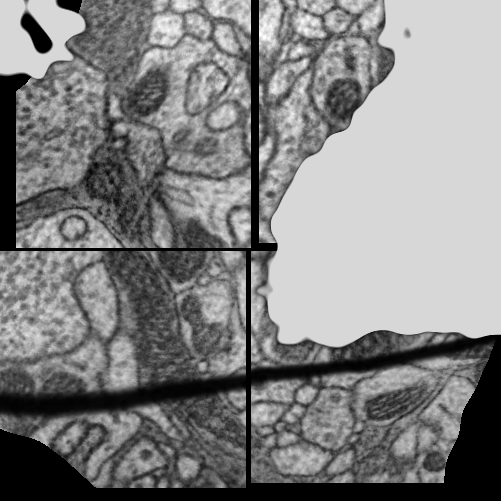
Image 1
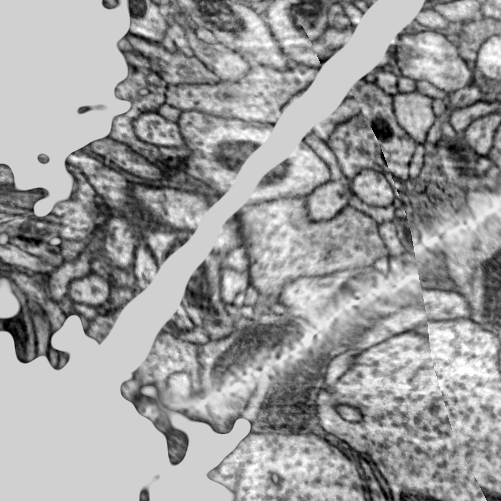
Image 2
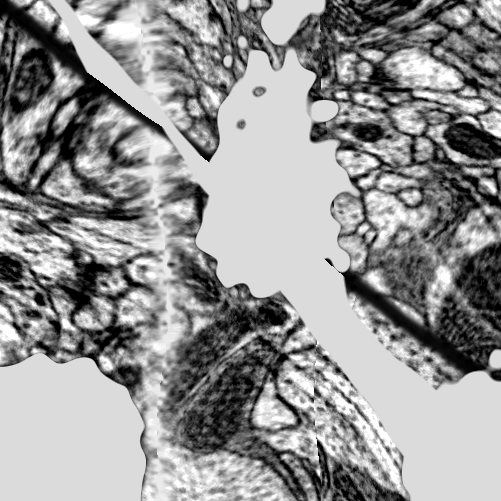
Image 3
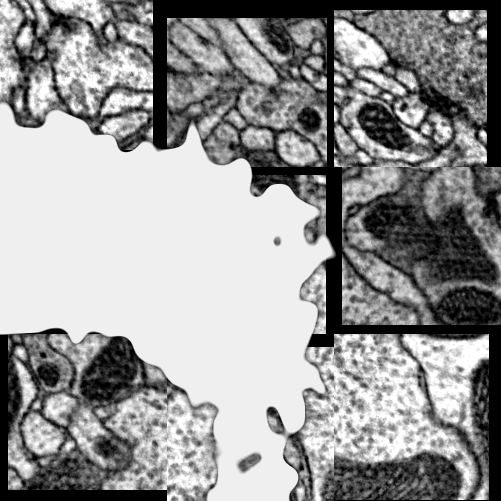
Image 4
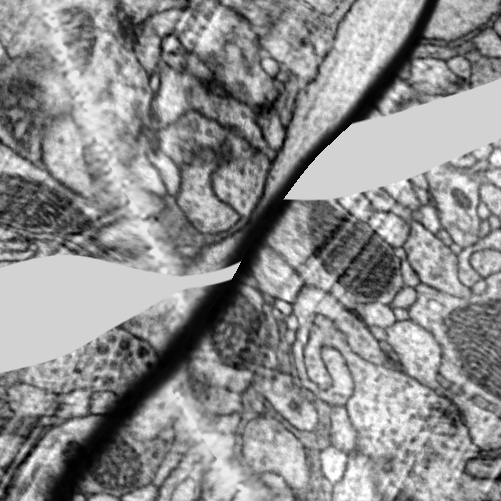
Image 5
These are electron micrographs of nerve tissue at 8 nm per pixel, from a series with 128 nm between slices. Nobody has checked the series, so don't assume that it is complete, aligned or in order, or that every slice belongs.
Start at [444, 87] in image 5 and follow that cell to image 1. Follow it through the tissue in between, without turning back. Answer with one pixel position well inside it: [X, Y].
[306, 458]

